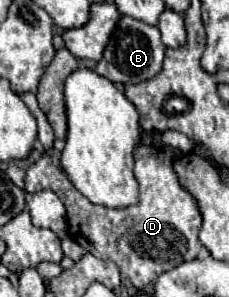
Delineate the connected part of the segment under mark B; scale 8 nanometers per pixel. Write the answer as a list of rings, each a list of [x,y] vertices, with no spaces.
[[[123,16],[121,22],[117,24],[101,62],[97,64],[97,74],[105,76],[113,84],[127,86],[127,84],[141,84],[151,78],[155,78],[165,60],[165,44],[161,42],[161,32],[157,26],[149,26],[145,22],[139,22],[135,18]]]

